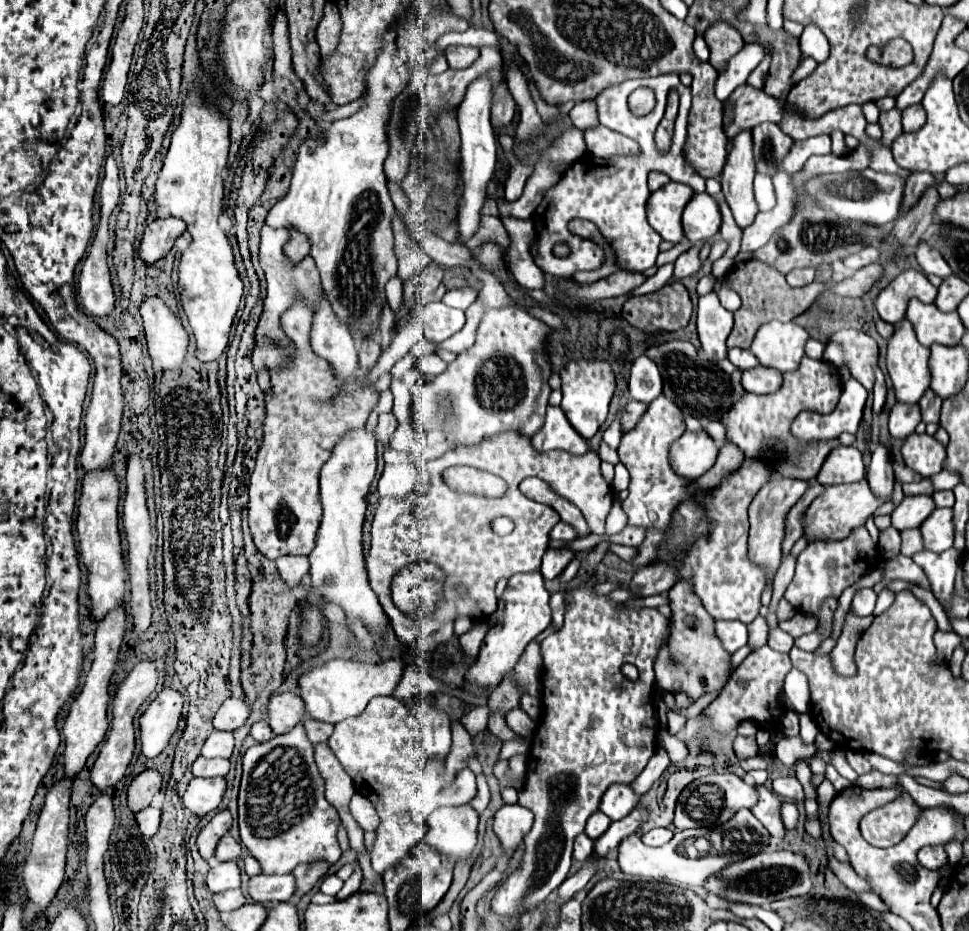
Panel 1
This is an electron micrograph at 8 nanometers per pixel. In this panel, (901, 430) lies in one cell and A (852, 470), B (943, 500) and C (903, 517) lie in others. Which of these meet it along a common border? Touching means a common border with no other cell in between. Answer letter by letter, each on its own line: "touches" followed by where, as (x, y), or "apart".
A: apart
B: apart
C: apart

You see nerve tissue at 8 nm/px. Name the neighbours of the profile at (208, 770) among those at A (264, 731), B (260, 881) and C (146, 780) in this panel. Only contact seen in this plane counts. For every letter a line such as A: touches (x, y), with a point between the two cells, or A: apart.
A: apart
B: apart
C: apart

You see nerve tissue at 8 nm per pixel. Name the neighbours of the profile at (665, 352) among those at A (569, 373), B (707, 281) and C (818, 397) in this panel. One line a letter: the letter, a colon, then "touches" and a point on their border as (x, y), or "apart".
A: apart
B: apart
C: touches (733, 404)

